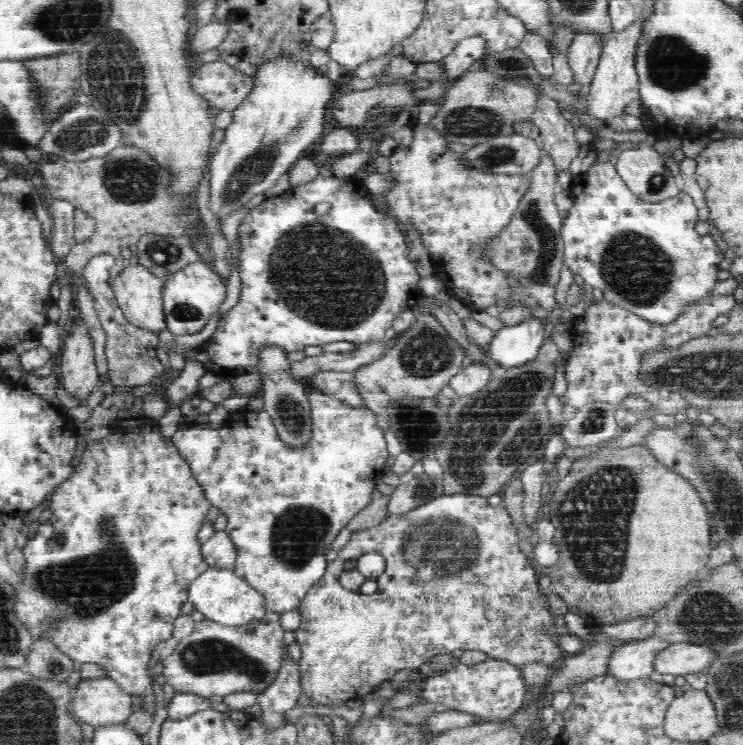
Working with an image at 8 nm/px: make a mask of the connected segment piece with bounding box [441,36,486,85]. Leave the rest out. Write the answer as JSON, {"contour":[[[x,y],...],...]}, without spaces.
{"contour":[[[481,36],[464,38],[456,44],[454,50],[443,58],[442,68],[449,85],[470,70],[470,65],[485,54],[485,40]]]}

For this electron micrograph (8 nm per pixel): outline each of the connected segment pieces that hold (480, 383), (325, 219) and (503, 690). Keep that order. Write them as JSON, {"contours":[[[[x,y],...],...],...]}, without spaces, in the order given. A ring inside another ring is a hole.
{"contours":[[[[469,362],[449,380],[449,385],[456,392],[456,396],[472,395],[480,392],[492,378],[489,366],[481,362]]],[[[358,175],[345,178],[316,178],[314,182],[286,190],[278,198],[270,198],[254,208],[241,224],[238,237],[241,241],[241,250],[238,252],[239,275],[241,278],[241,295],[238,302],[226,312],[218,323],[217,330],[208,341],[196,347],[195,350],[188,350],[179,354],[186,360],[198,365],[203,371],[211,372],[222,379],[232,379],[242,374],[252,373],[262,359],[259,358],[260,352],[268,345],[284,349],[284,352],[294,352],[303,350],[305,346],[321,346],[328,342],[353,342],[355,344],[375,343],[386,340],[386,330],[393,326],[393,321],[400,312],[412,309],[416,302],[420,300],[420,290],[418,283],[420,275],[416,271],[414,264],[409,260],[410,243],[406,233],[400,223],[394,218],[393,214],[384,215],[383,212],[376,211],[374,202],[371,201],[371,194],[362,180],[356,180]],[[321,202],[330,203],[330,210],[324,216],[318,217],[314,208]]],[[[488,658],[487,661],[473,666],[460,663],[456,668],[446,671],[442,676],[422,678],[423,691],[420,697],[432,705],[442,705],[446,711],[464,712],[482,719],[482,723],[502,721],[517,714],[524,702],[526,685],[523,672],[515,663],[502,659]]]]}

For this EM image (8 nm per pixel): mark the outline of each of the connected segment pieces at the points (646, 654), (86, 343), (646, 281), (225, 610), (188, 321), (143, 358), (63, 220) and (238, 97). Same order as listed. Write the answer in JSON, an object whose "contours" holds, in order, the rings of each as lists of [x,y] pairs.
{"contours":[[[[653,636],[621,644],[610,655],[606,674],[620,682],[650,677],[658,652],[668,645],[663,638]]],[[[78,320],[72,336],[64,340],[61,352],[61,375],[65,392],[85,404],[100,384],[97,366],[94,364],[94,349],[84,321]]],[[[599,157],[591,167],[587,168],[587,172],[582,176],[582,183],[573,195],[574,205],[570,208],[568,216],[564,218],[561,229],[561,235],[565,245],[563,264],[573,275],[578,274],[586,284],[590,284],[592,288],[602,290],[603,298],[605,298],[610,304],[632,312],[634,315],[644,318],[644,320],[653,325],[668,326],[686,312],[686,306],[696,304],[698,300],[704,300],[704,298],[708,298],[708,296],[712,295],[710,294],[710,290],[712,290],[714,284],[719,281],[718,272],[721,270],[719,268],[720,262],[725,259],[727,251],[717,237],[700,235],[695,232],[696,224],[698,224],[699,221],[697,208],[694,206],[692,198],[684,191],[681,191],[676,197],[662,202],[644,202],[644,200],[636,197],[636,195],[626,187],[626,183],[622,181],[622,178],[615,169],[614,160]]],[[[209,566],[189,588],[188,600],[204,614],[205,618],[224,626],[240,626],[252,620],[264,618],[267,610],[264,595],[248,584],[243,577],[237,575],[233,568]]],[[[196,262],[165,278],[163,288],[163,309],[167,329],[173,336],[195,334],[203,330],[212,316],[220,312],[220,306],[227,297],[224,279],[204,262]]],[[[100,254],[94,256],[82,270],[87,291],[93,298],[99,322],[107,336],[105,355],[107,356],[107,367],[109,368],[109,380],[111,384],[119,387],[149,384],[154,377],[161,376],[164,370],[156,356],[156,348],[159,342],[158,334],[133,326],[124,317],[123,310],[117,304],[115,293],[108,283],[110,268],[114,264],[115,259],[112,255]]],[[[54,199],[50,204],[49,215],[54,223],[51,232],[51,250],[58,263],[63,262],[76,243],[74,238],[74,214],[76,208],[63,199]]],[[[214,61],[200,65],[195,72],[195,76],[191,78],[191,89],[197,95],[207,99],[208,104],[221,110],[233,112],[244,98],[248,96],[249,91],[253,88],[253,79],[244,73],[236,70],[233,66],[222,61]]]]}

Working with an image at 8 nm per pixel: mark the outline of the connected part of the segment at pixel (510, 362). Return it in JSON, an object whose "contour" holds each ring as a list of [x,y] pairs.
{"contour":[[[532,316],[520,324],[498,330],[489,342],[490,357],[504,369],[511,369],[531,361],[536,358],[546,341],[545,325],[546,321]]]}

